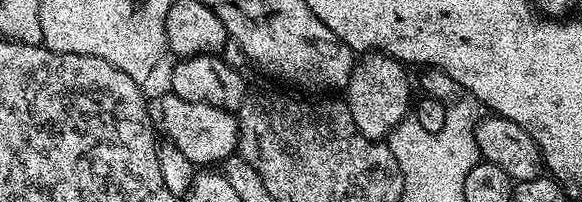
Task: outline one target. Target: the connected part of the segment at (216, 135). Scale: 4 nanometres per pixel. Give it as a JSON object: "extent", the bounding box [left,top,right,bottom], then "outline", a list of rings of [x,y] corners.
{"extent":[148,93,239,165],"outline":[[[172,93],[157,95],[148,100],[149,116],[153,122],[154,132],[159,133],[162,140],[174,143],[194,165],[219,165],[231,156],[238,154],[237,142],[239,141],[239,125],[234,112],[224,111],[215,105],[203,105],[195,101],[183,101],[183,97]]]}

